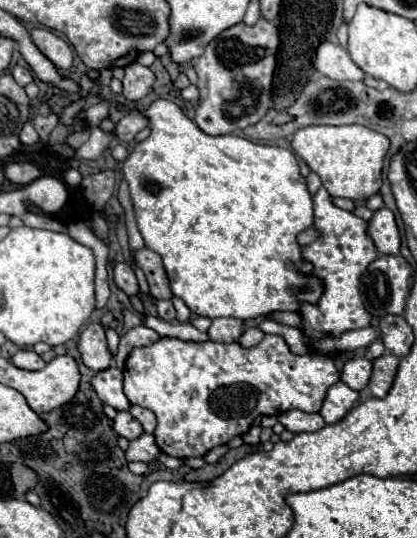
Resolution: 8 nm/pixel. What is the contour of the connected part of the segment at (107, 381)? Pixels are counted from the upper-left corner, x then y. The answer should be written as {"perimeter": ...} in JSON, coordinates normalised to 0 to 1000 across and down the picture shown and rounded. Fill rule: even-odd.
{"perimeter":[[[264,678],[249,690],[235,690],[216,704],[216,716],[230,727],[230,734],[245,742],[245,749],[259,749],[283,764],[312,760],[312,745],[293,727],[293,686],[283,686],[278,678]]]}

